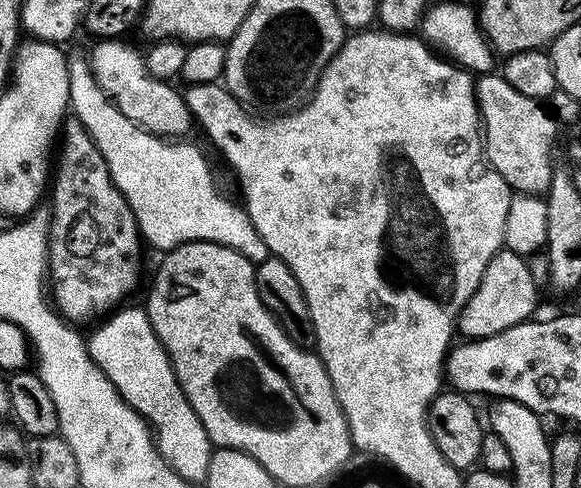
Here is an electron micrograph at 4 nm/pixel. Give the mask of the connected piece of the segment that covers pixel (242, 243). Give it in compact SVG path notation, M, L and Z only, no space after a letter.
M71 52L67 56L67 66L70 111L73 113L74 119L81 121L87 127L93 142L97 142L97 150L101 150L117 190L121 190L121 194L127 199L133 214L137 218L140 237L150 247L152 244L155 248L170 250L179 244L204 240L221 246L229 246L240 252L254 265L265 262L265 258L269 254L267 247L261 238L261 234L257 234L253 222L247 217L246 208L240 206L236 201L235 205L215 185L215 172L197 145L186 144L187 140L183 138L156 136L127 118L95 81L89 59L84 53L82 56L79 52L73 54Z

